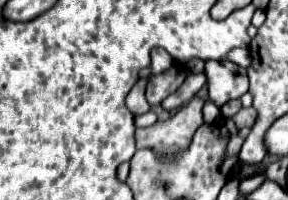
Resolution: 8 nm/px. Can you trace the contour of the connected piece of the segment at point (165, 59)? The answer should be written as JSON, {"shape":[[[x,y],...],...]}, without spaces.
{"shape":[[[153,49],[151,53],[151,75],[163,73],[169,67],[173,67],[173,59],[165,49]]]}

